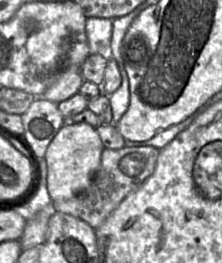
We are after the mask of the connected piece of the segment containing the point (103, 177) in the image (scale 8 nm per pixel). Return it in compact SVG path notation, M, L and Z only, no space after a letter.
M151 146L123 147L113 150L104 148L100 166L90 185L76 196L65 201L53 201L55 212L77 217L97 229L118 205L138 189L154 172L159 150Z

